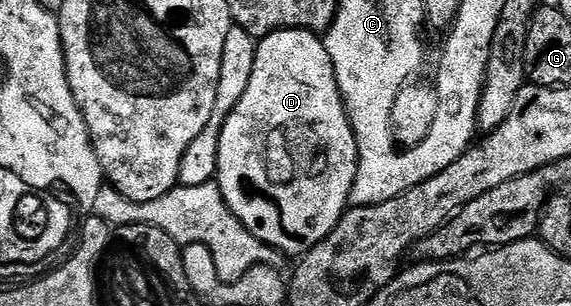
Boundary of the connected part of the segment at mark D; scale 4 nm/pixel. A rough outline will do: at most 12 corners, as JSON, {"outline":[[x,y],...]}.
{"outline":[[318,34],[258,40],[215,183],[300,258],[337,226],[357,140]]}

